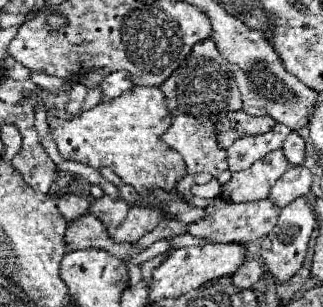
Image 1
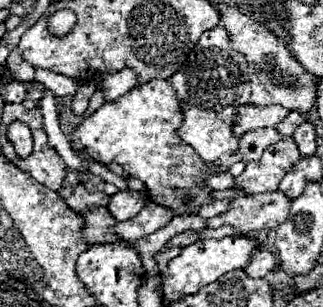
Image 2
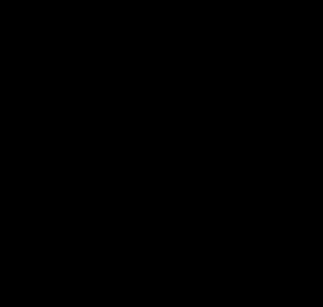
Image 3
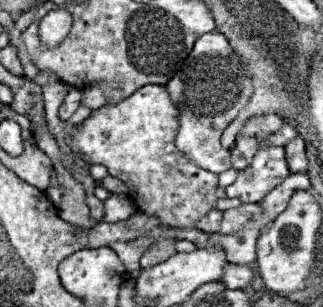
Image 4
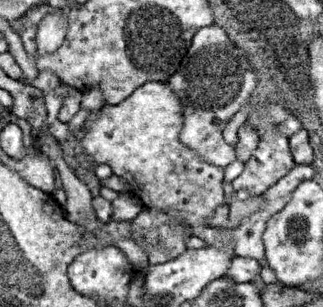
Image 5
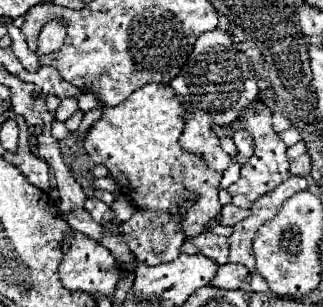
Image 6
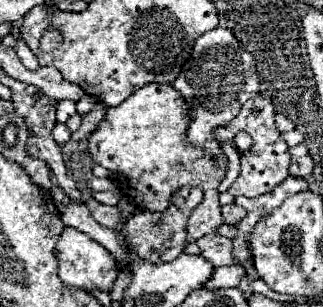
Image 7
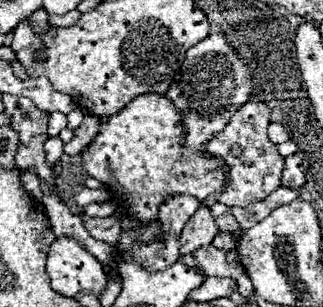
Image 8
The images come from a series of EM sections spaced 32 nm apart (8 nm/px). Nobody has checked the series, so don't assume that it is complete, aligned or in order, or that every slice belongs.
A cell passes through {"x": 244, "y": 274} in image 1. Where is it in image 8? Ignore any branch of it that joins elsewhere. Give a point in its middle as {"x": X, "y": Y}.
{"x": 216, "y": 288}

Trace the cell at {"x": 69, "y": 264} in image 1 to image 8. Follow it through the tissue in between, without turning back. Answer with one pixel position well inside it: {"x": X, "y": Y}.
{"x": 71, "y": 270}

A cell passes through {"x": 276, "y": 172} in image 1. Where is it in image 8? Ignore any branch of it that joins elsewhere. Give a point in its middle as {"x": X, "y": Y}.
{"x": 258, "y": 173}

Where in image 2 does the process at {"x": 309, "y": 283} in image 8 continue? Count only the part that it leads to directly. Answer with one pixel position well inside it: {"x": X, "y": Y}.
{"x": 299, "y": 241}

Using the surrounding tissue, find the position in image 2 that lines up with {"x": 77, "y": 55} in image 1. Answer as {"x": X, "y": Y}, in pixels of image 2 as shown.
{"x": 84, "y": 52}

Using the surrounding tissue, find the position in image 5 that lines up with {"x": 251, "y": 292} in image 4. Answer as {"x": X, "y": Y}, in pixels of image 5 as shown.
{"x": 261, "y": 284}

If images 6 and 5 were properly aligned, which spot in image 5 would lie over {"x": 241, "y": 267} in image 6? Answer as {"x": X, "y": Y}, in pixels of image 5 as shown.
{"x": 250, "y": 260}

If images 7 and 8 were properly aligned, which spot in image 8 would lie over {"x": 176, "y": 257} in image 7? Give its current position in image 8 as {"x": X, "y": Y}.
{"x": 168, "y": 267}

